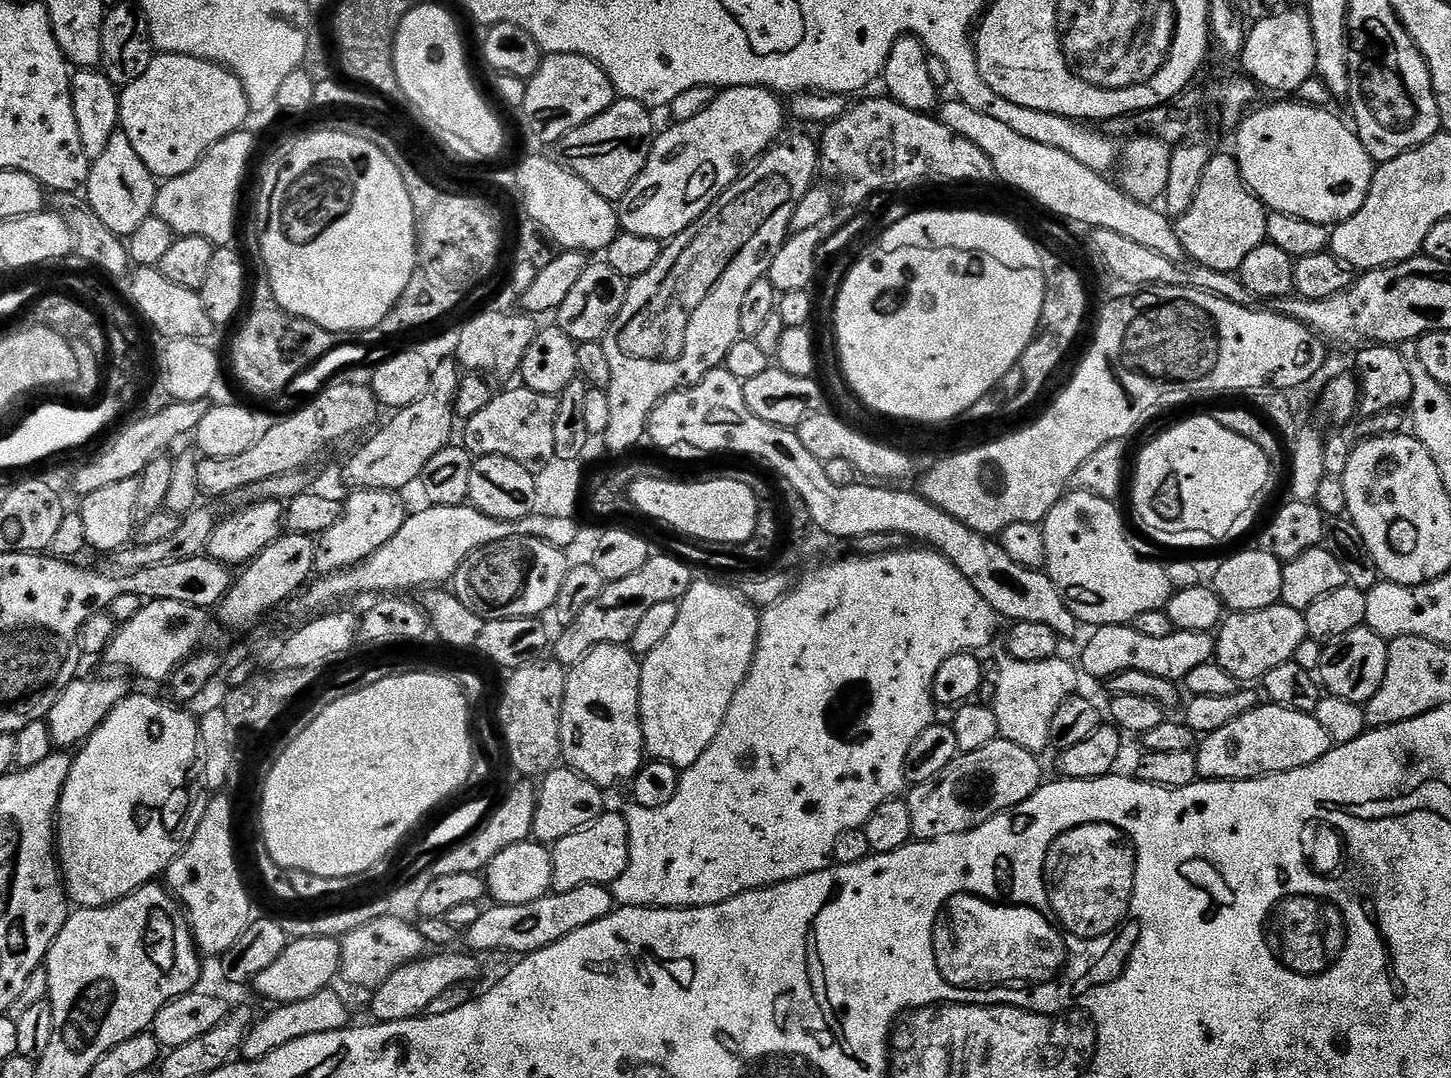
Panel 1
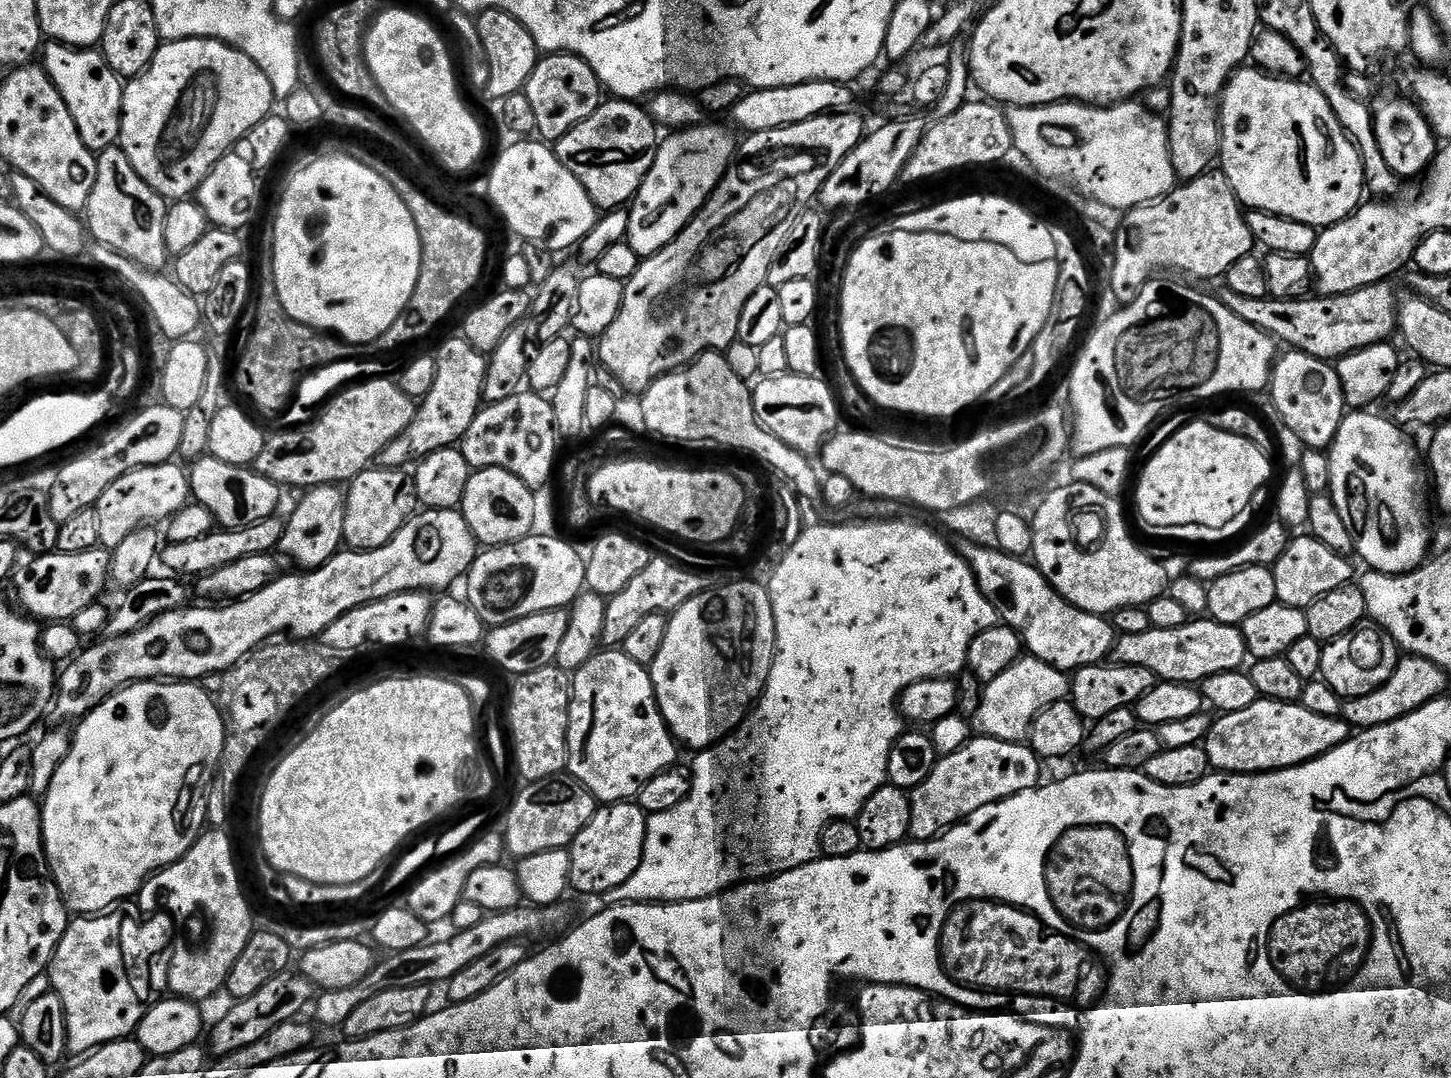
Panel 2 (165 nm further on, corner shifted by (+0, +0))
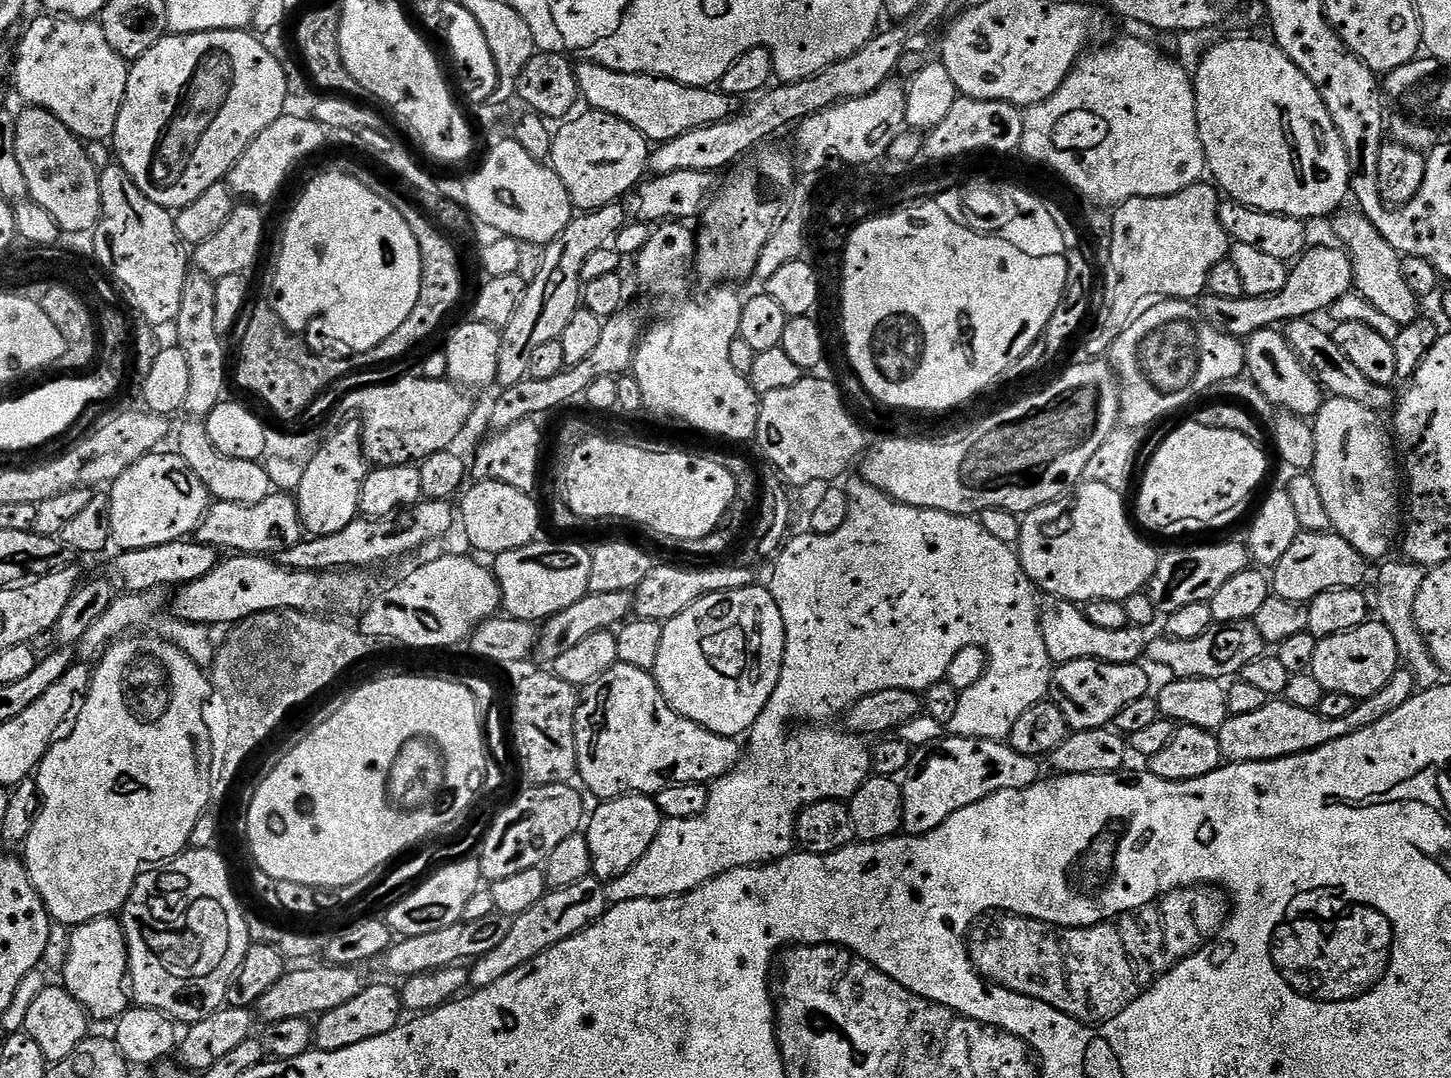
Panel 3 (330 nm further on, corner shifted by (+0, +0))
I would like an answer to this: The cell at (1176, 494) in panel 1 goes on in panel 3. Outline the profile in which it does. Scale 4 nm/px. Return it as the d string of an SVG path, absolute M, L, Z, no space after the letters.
M1195 422L1184 424L1181 428L1176 428L1164 441L1160 444L1160 449L1152 456L1152 461L1148 464L1148 469L1144 472L1144 481L1140 484L1140 497L1136 500L1136 512L1140 515L1140 520L1148 528L1168 528L1171 524L1180 524L1186 520L1198 520L1204 522L1206 520L1216 520L1219 516L1236 508L1260 483L1264 480L1264 475L1268 472L1268 460L1264 457L1265 449L1261 445L1250 442L1250 438L1246 438L1242 434L1234 434L1230 430L1210 430L1210 426L1202 426Z

